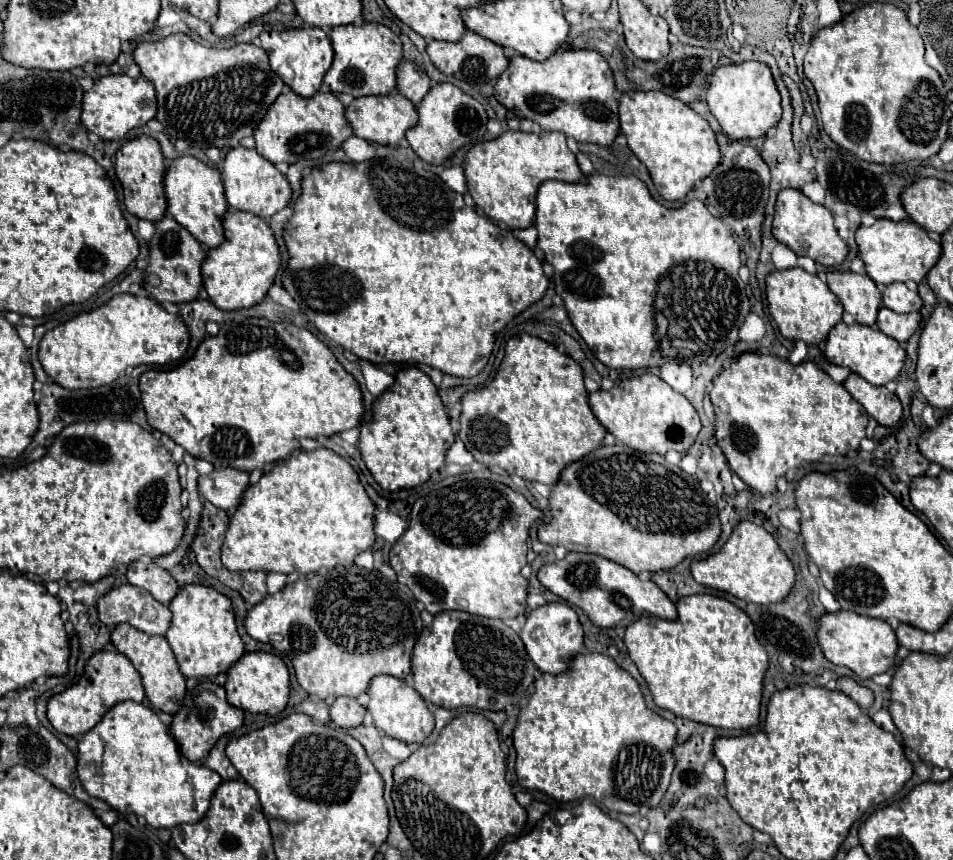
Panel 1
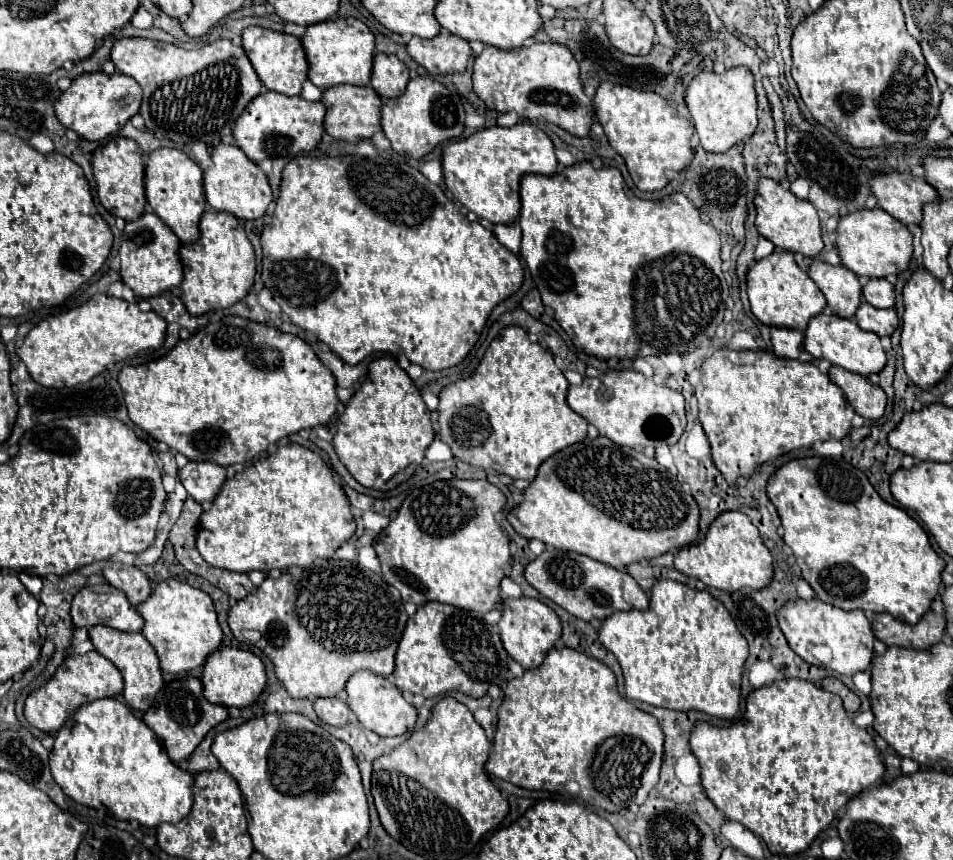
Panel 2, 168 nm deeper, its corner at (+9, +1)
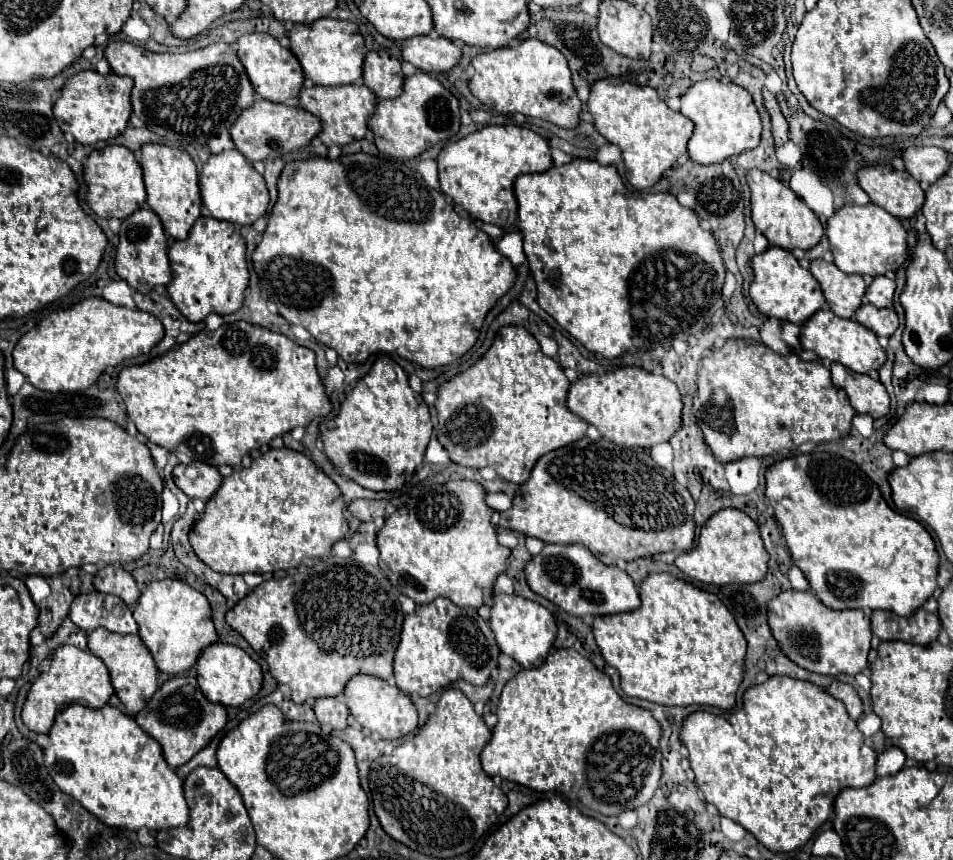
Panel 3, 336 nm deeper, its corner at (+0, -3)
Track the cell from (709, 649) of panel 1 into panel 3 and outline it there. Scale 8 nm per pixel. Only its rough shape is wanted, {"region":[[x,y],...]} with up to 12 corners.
{"region":[[668,573],[596,617],[628,697],[736,707],[746,639]]}

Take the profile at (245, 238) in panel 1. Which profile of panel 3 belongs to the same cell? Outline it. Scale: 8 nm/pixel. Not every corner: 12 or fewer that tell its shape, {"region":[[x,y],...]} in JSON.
{"region":[[200,217],[168,251],[188,321],[242,307],[246,239]]}

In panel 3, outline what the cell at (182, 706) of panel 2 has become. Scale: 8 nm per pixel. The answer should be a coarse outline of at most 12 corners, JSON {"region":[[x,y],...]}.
{"region":[[194,675],[168,679],[136,715],[172,769],[224,729]]}

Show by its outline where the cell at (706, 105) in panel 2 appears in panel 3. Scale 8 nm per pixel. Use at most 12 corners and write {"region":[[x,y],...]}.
{"region":[[700,79],[682,95],[688,155],[720,163],[758,147],[752,93]]}

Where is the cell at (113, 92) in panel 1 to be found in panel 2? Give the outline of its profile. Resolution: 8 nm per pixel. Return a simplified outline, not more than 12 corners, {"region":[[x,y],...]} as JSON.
{"region":[[119,71],[83,73],[55,117],[87,141],[117,133],[141,91]]}

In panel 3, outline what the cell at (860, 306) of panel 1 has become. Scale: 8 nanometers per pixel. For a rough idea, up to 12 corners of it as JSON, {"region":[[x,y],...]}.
{"region":[[824,259],[810,263],[830,309],[852,317],[862,305],[862,275]]}

